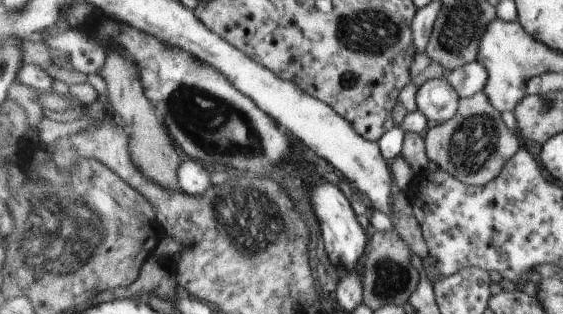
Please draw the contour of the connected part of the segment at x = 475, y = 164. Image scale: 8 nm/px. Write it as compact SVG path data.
M485 92L474 95L472 98L461 98L460 110L455 117L442 124L433 124L425 136L431 161L440 169L456 175L470 186L484 186L499 178L504 173L505 166L522 148L519 134L515 135L515 130L509 133L509 127L503 121L503 113L501 112L501 117L499 117L499 110Z

